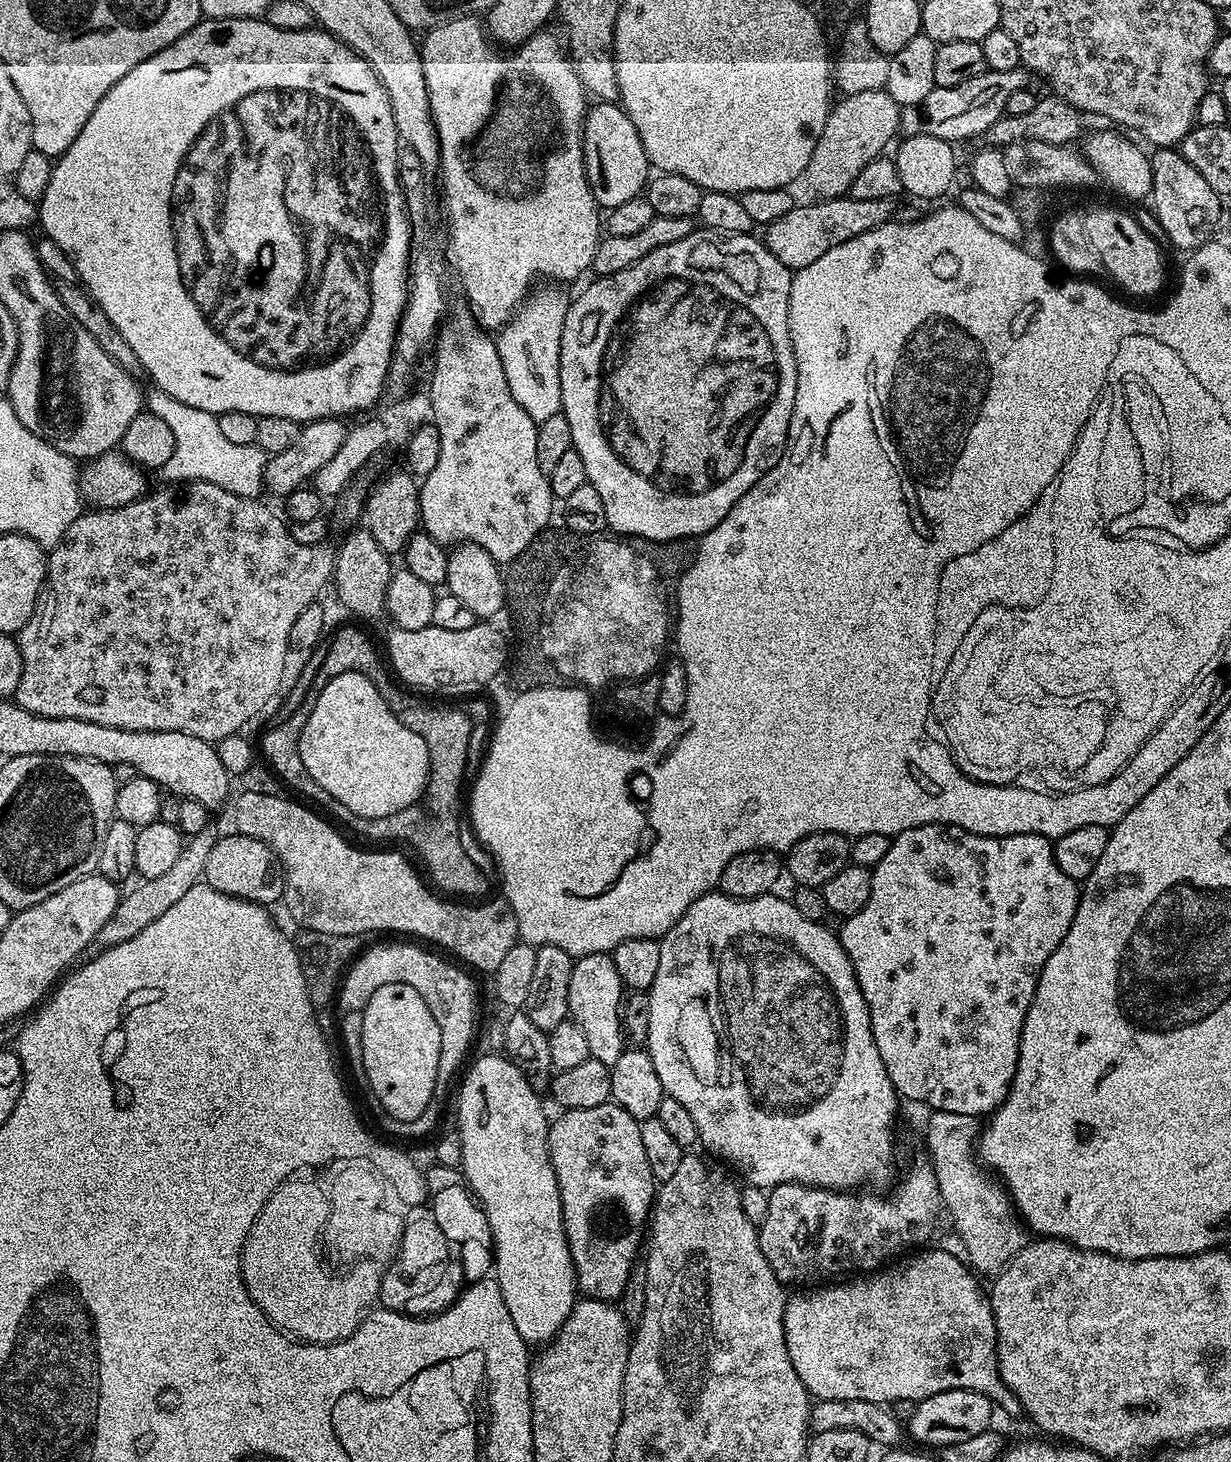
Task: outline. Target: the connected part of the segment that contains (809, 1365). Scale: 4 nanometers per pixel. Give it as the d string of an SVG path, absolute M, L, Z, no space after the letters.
M952 1252L912 1255L905 1255L896 1262L901 1264L893 1263L847 1282L832 1282L801 1291L804 1292L801 1296L793 1300L791 1297L785 1303L786 1350L809 1397L816 1400L858 1398L891 1405L896 1399L908 1398L919 1402L946 1390L988 1387L995 1381L999 1374L996 1323L989 1297L985 1289L984 1292L980 1289L980 1280L972 1268Z

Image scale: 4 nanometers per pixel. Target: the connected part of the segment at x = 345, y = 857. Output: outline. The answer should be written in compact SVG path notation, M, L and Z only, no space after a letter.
M247 790L241 793L236 800L235 831L239 835L253 836L266 842L272 847L275 859L284 863L284 868L288 871L284 876L288 883L284 888L284 900L288 903L293 918L301 924L301 929L334 935L358 935L361 929L369 928L379 928L382 934L409 932L412 935L409 937L429 940L424 941L429 945L441 944L445 953L453 952L457 961L465 960L469 969L477 968L485 974L495 972L510 946L517 944L516 919L507 900L497 898L493 904L484 904L481 908L467 908L464 905L467 903L464 902L447 904L446 901L439 900L444 898L425 883L419 871L416 873L412 869L412 864L406 857L399 856L396 852L359 852L327 824L329 821L323 815L315 816L311 807L303 808L302 805L287 800L284 794L271 796Z

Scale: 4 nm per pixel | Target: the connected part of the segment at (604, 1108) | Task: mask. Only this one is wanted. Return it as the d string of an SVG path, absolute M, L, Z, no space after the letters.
M615 1102L590 1106L590 1110L569 1108L559 1114L561 1116L551 1121L548 1130L548 1153L558 1178L564 1233L576 1271L576 1283L585 1297L616 1302L623 1297L632 1269L637 1267L636 1255L639 1252L641 1255L658 1191L650 1174L650 1162L646 1162L640 1121L626 1114Z

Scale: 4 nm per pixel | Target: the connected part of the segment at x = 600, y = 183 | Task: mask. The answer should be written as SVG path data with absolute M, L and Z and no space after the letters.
M596 102L584 114L582 125L582 159L588 185L601 209L611 210L641 195L650 179L648 155L638 138L638 130L616 102Z

